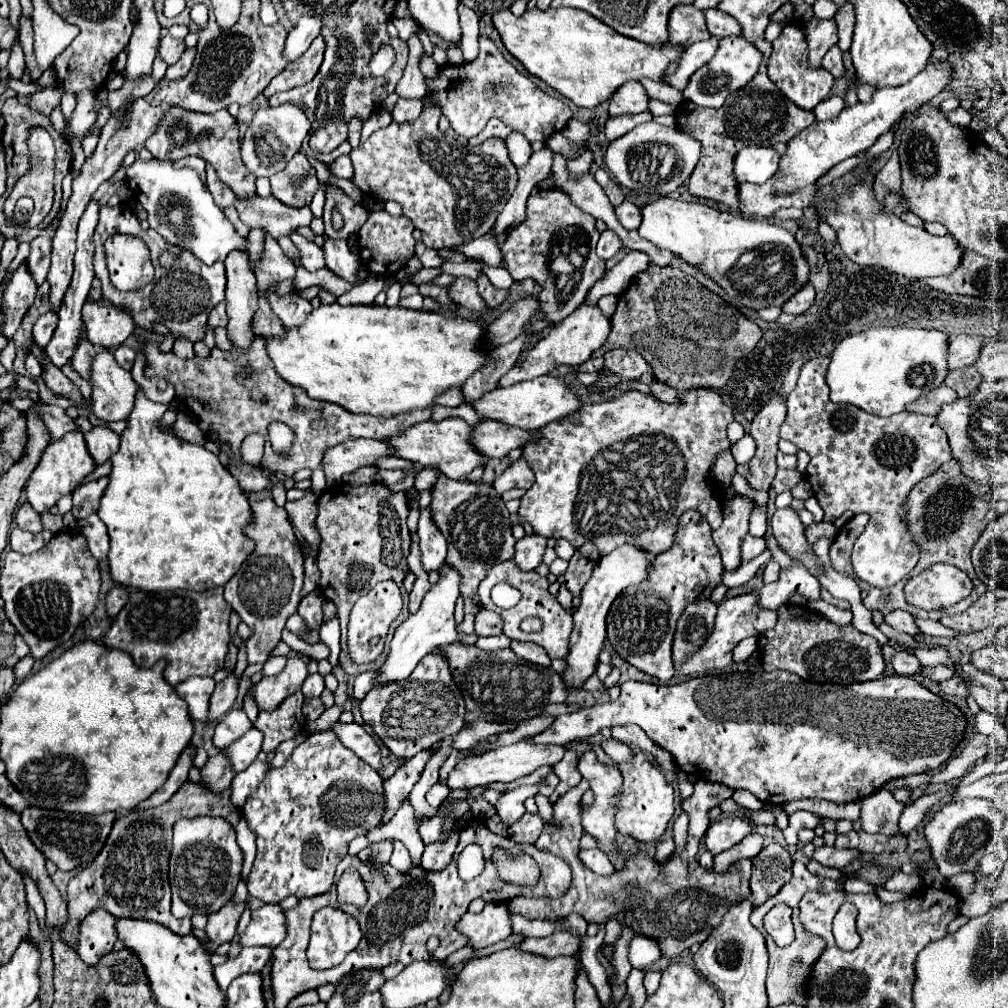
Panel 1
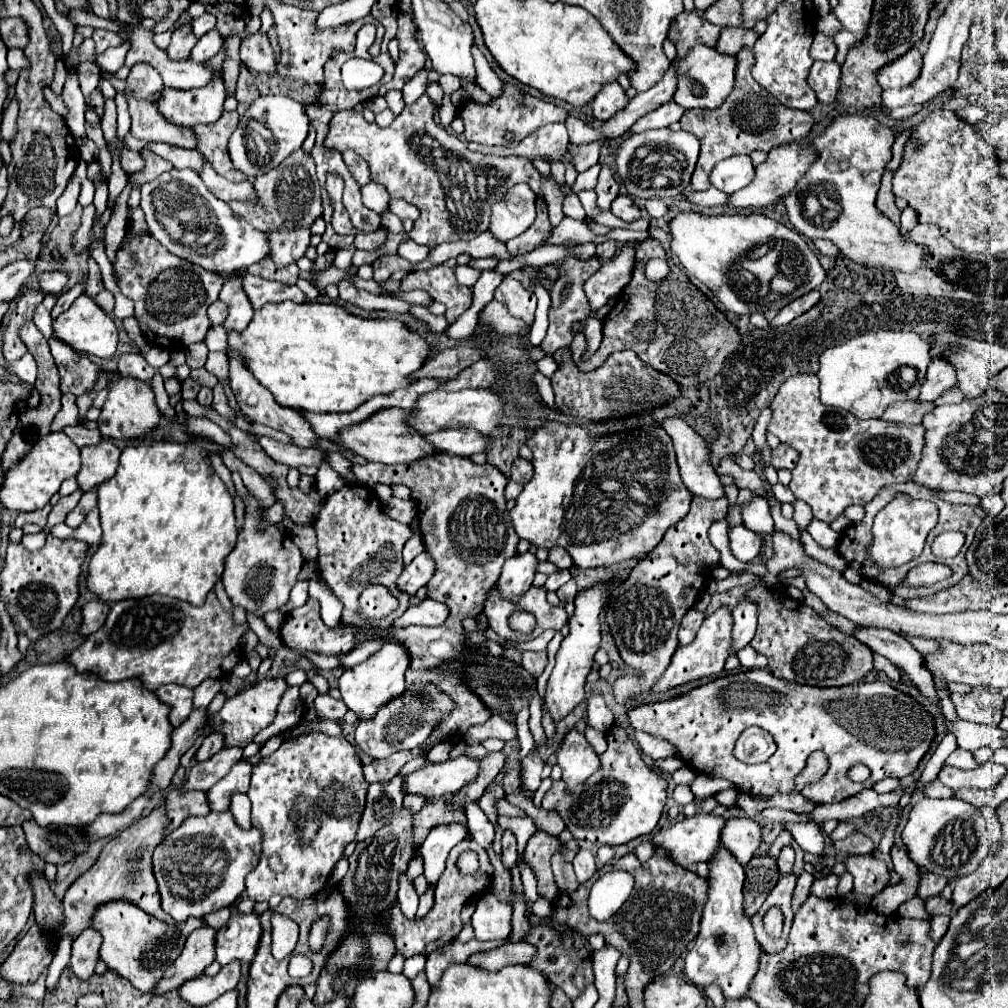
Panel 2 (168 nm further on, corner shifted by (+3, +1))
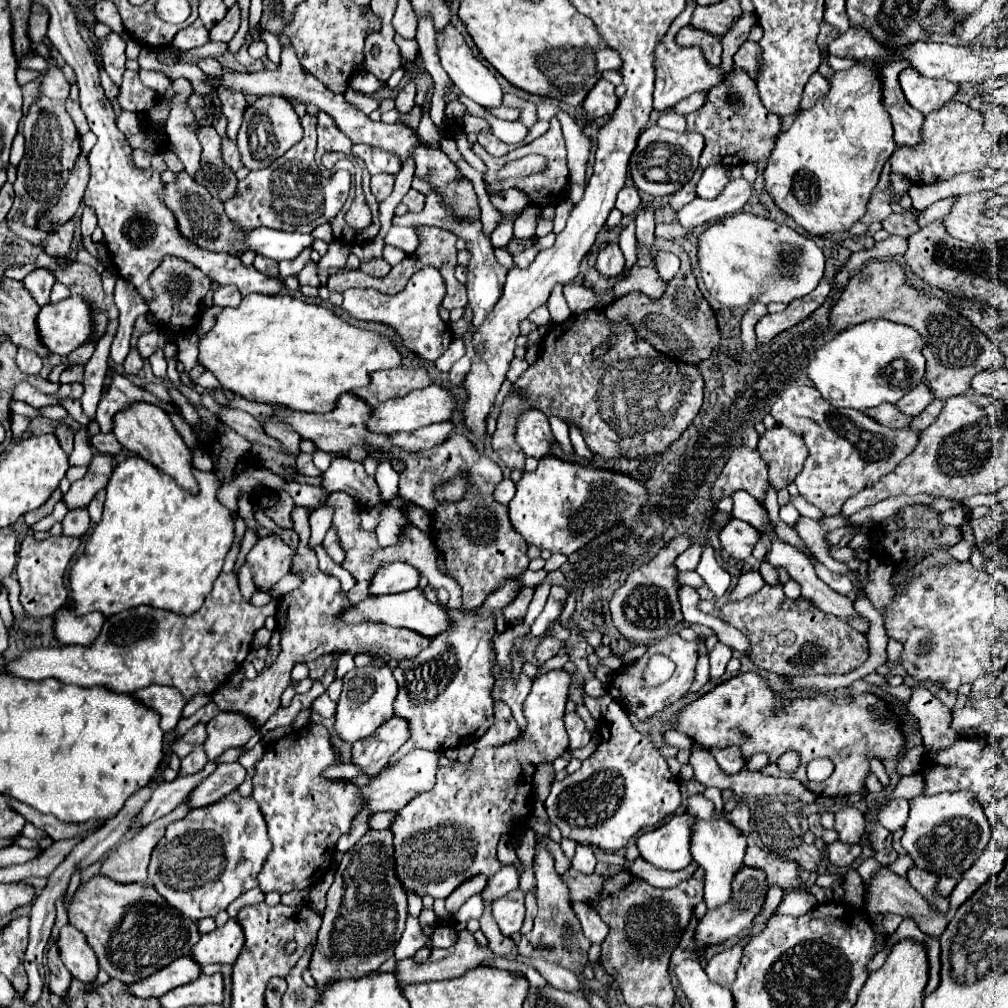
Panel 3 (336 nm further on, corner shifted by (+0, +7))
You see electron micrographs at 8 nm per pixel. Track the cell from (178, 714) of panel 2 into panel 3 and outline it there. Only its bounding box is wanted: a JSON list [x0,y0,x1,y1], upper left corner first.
[130,686,184,732]

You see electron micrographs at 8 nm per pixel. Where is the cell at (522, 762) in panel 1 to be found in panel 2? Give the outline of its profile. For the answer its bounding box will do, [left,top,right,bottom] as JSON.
[407,756,481,798]

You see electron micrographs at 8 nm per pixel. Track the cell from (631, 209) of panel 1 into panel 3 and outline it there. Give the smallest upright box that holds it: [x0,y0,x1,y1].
[616,186,640,214]

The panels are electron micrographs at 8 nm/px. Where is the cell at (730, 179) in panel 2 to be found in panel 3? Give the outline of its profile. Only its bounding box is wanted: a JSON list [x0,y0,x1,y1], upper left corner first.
[696,162,730,200]

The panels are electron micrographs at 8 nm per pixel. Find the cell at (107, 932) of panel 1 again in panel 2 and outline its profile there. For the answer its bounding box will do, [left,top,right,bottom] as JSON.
[71,926,101,980]

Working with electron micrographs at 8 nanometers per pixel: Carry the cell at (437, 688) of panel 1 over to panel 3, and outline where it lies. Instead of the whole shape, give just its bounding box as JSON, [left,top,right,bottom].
[352,716,408,776]

